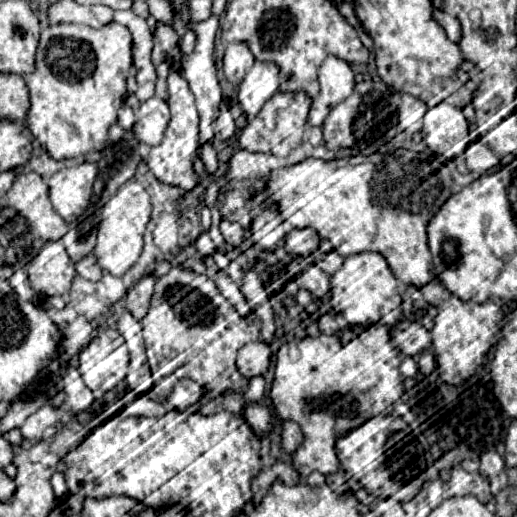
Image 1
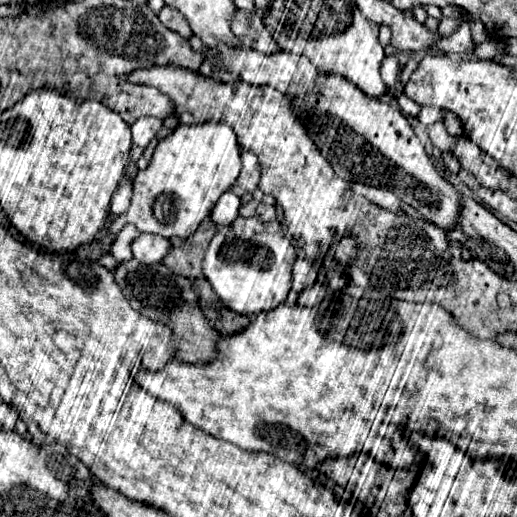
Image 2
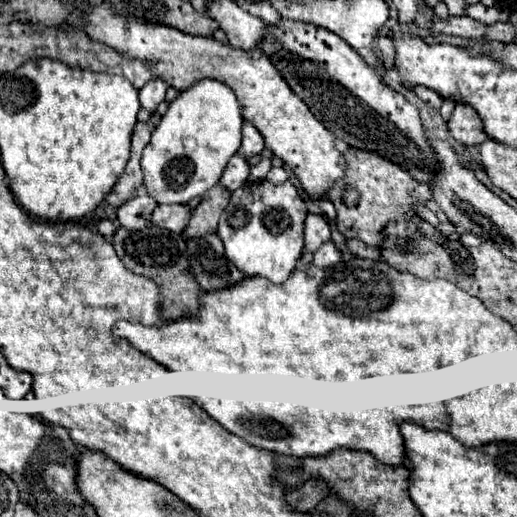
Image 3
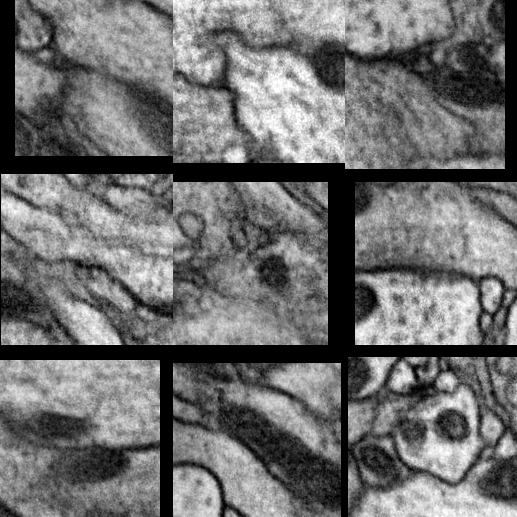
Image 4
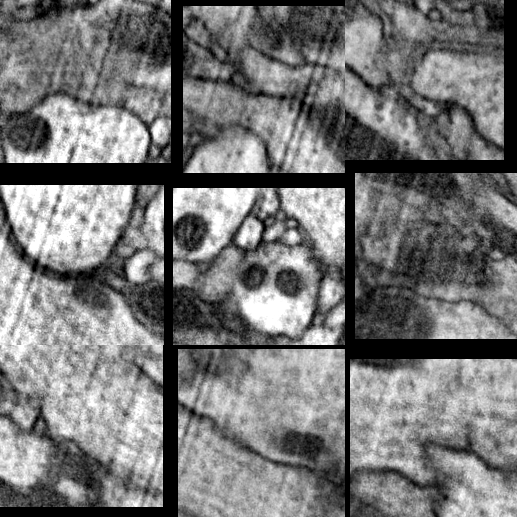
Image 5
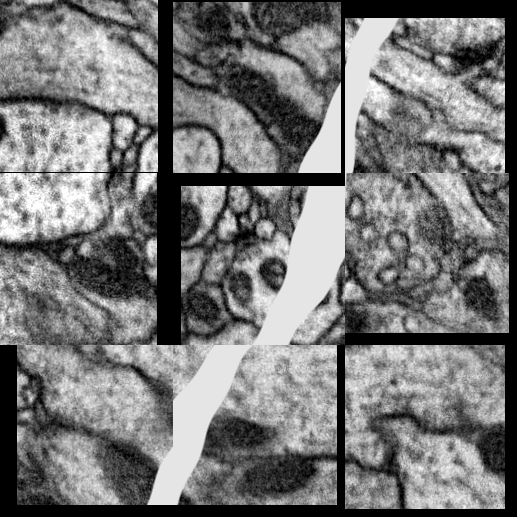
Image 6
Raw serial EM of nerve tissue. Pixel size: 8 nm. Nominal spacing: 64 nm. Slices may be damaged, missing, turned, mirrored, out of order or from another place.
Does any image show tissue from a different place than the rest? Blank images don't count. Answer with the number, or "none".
1

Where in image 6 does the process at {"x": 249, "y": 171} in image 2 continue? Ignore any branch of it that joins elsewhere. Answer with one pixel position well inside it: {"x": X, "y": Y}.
{"x": 240, "y": 198}

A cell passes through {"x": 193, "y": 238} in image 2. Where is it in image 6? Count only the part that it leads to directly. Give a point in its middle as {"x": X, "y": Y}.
{"x": 221, "y": 258}

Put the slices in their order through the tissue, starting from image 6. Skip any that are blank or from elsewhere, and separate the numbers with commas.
6, 4, 3, 5, 2

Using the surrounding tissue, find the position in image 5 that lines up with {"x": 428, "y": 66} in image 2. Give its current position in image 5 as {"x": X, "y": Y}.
{"x": 433, "y": 58}

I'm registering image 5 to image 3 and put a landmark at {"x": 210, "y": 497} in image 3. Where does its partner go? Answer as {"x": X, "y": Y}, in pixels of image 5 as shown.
{"x": 236, "y": 516}

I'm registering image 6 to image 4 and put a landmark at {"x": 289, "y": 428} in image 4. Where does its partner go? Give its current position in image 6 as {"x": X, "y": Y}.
{"x": 295, "y": 93}

